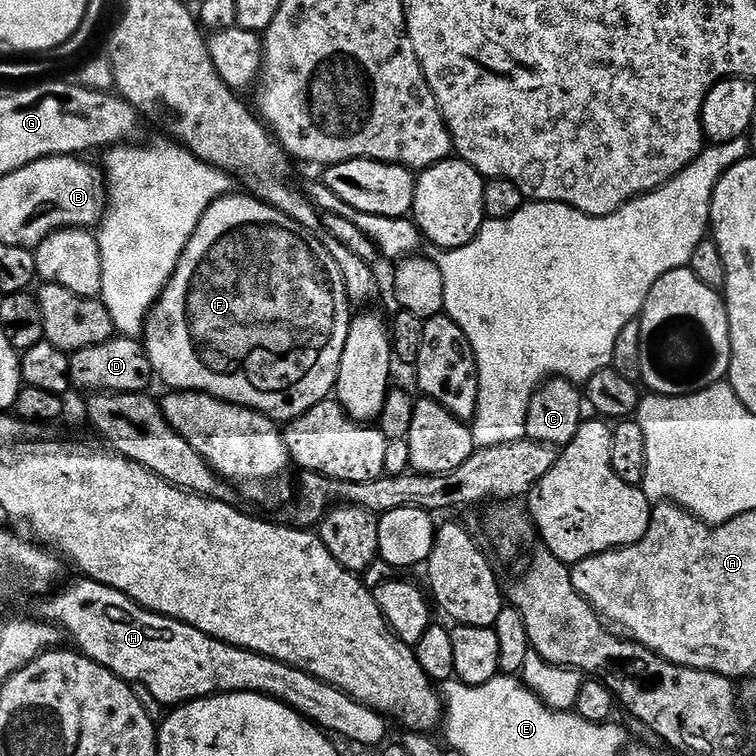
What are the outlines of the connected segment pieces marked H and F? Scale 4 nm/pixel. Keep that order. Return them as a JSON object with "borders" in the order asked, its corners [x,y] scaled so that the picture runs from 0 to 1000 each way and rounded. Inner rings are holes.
{"borders":[[[[106,765],[101,778],[89,778],[75,782],[67,791],[57,795],[57,819],[73,825],[89,840],[91,836],[97,849],[101,851],[97,853],[111,866],[130,876],[136,884],[147,884],[152,894],[160,894],[187,911],[190,909],[212,931],[237,934],[249,931],[253,926],[271,926],[274,921],[290,921],[298,915],[341,915],[345,921],[372,926],[374,931],[396,942],[402,951],[411,952],[430,970],[446,968],[447,972],[456,974],[458,978],[467,979],[481,989],[492,989],[503,983],[507,985],[515,978],[512,976],[515,954],[509,948],[483,931],[475,931],[468,922],[460,921],[452,913],[415,897],[409,889],[374,878],[370,873],[360,873],[354,868],[344,868],[339,862],[327,862],[323,857],[312,857],[308,852],[284,847],[282,841],[275,841],[257,828],[179,799],[167,786],[132,772],[128,767]]],[[[303,257],[288,262],[282,267],[279,272],[272,278],[272,283],[267,283],[267,288],[262,294],[262,299],[257,304],[257,310],[251,315],[251,320],[246,325],[246,331],[241,336],[241,341],[235,347],[235,352],[230,357],[230,362],[225,368],[225,373],[217,381],[216,389],[208,397],[206,403],[201,406],[201,414],[196,418],[196,427],[190,431],[190,442],[188,446],[188,454],[192,463],[196,466],[197,476],[201,480],[202,493],[209,499],[209,503],[218,508],[218,515],[231,516],[235,519],[271,519],[274,524],[282,524],[290,529],[298,529],[300,534],[317,534],[321,540],[335,540],[337,545],[344,545],[349,550],[354,552],[361,558],[385,558],[392,556],[399,548],[405,548],[417,537],[421,532],[435,528],[440,522],[444,501],[447,500],[447,489],[450,488],[450,480],[452,479],[452,468],[458,463],[458,447],[460,446],[460,438],[466,430],[468,422],[467,403],[460,398],[460,389],[458,381],[458,373],[452,365],[452,360],[447,354],[447,349],[443,345],[442,337],[431,331],[427,316],[417,306],[407,306],[394,294],[385,291],[378,283],[370,280],[362,272],[352,270],[345,265],[339,263],[332,257],[321,257],[323,259],[312,259],[313,257]]]]}

